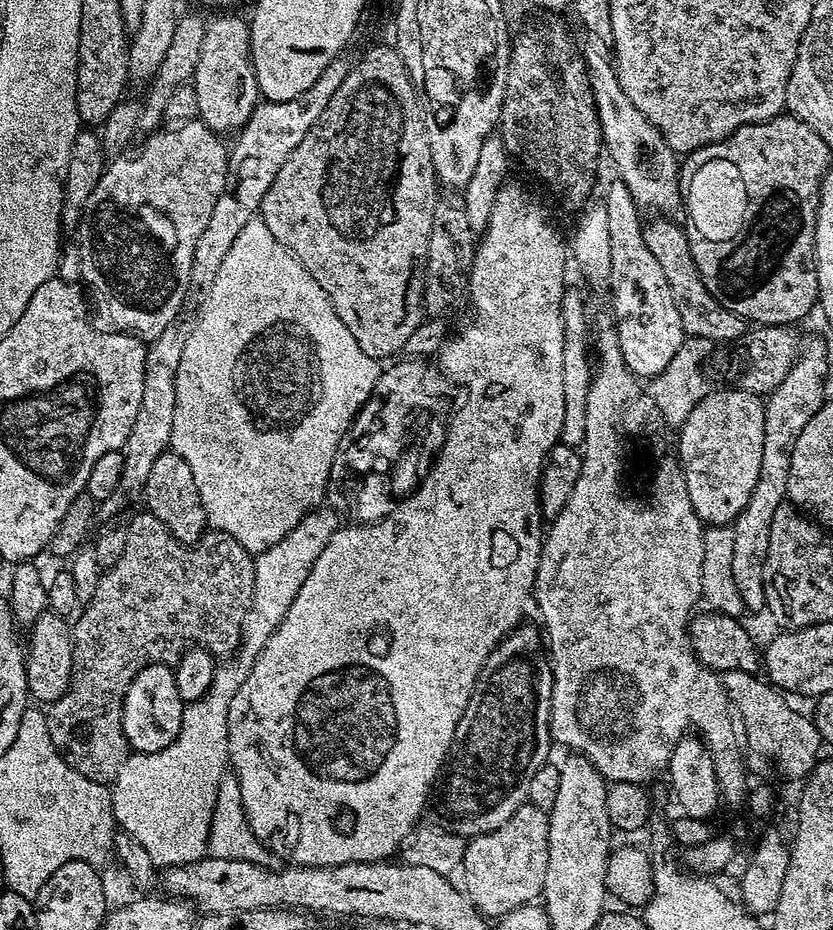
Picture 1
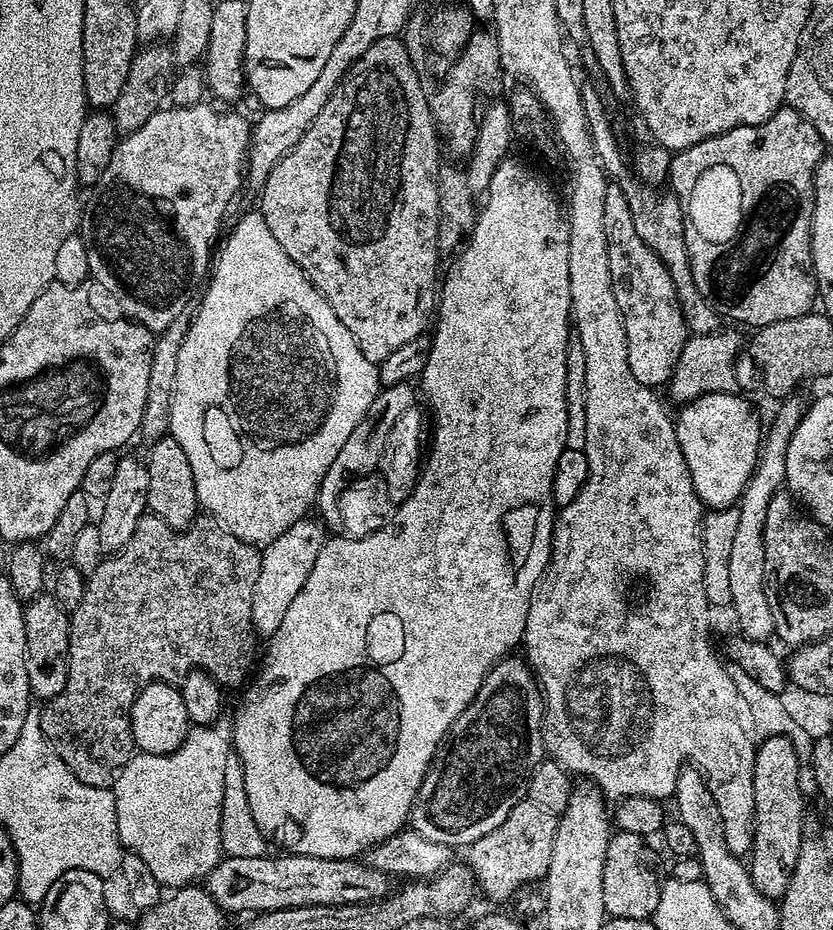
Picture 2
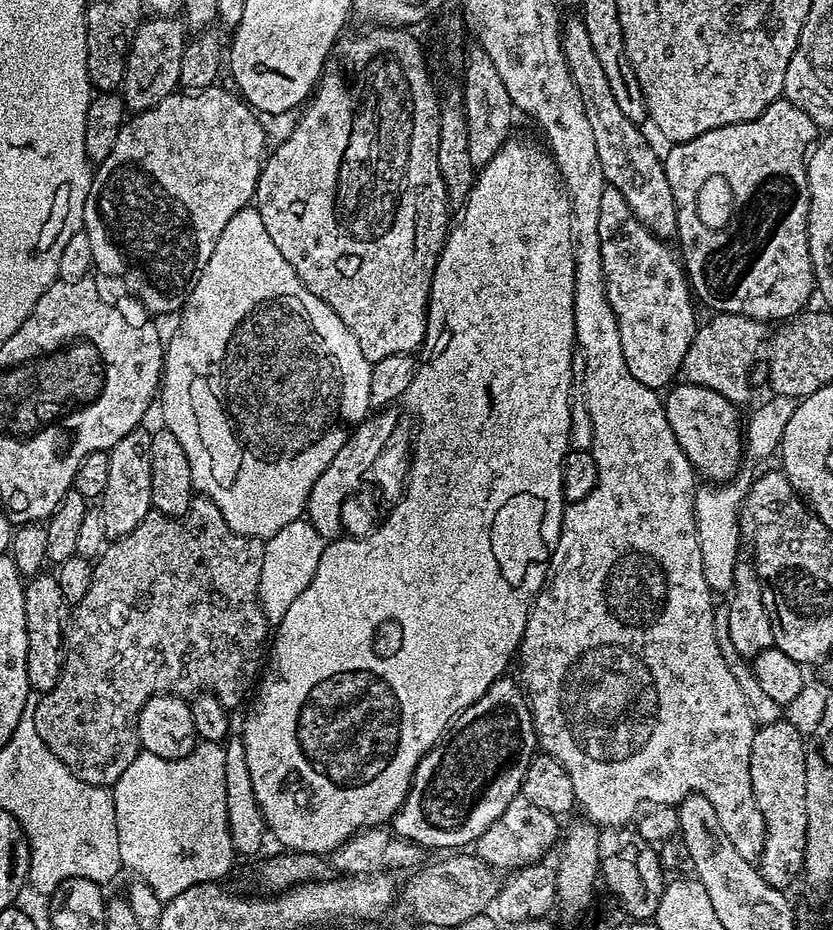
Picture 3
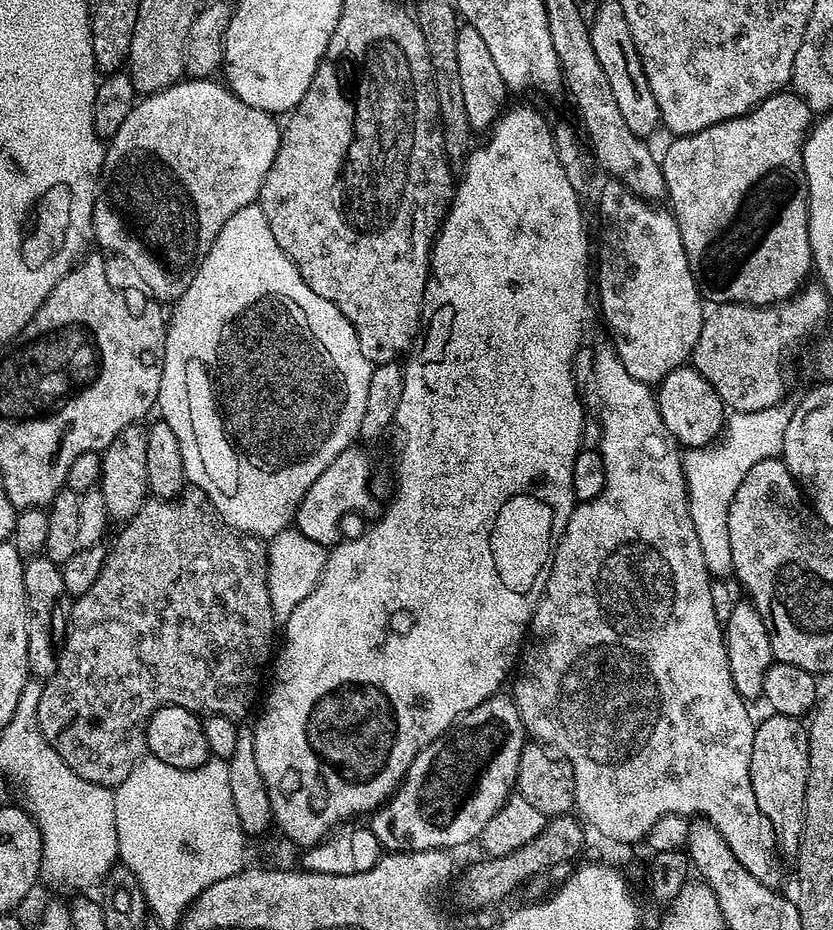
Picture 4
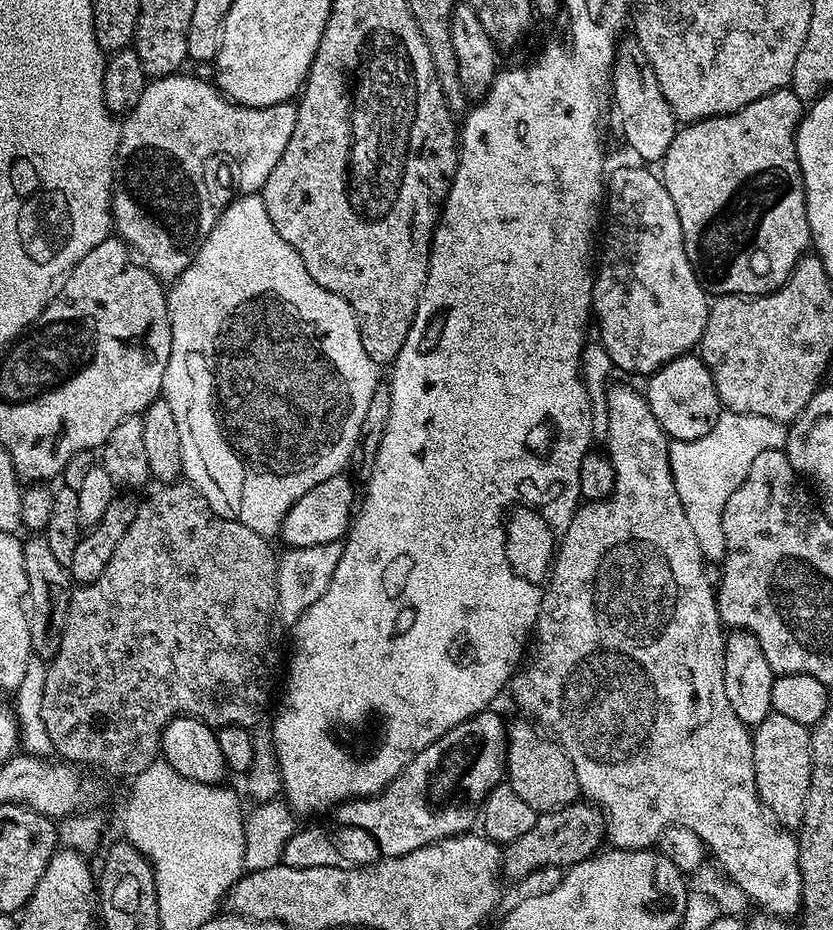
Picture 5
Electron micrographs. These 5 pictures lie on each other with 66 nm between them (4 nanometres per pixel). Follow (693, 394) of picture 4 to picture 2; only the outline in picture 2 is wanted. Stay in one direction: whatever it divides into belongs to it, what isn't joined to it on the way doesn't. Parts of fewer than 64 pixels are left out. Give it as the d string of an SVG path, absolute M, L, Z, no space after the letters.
M704 392L689 400L679 411L674 416L678 446L682 446L682 458L686 458L686 466L690 470L690 478L694 482L700 503L708 510L733 507L743 494L760 454L762 424L760 428L760 420L756 417L751 402L743 400L736 392Z

